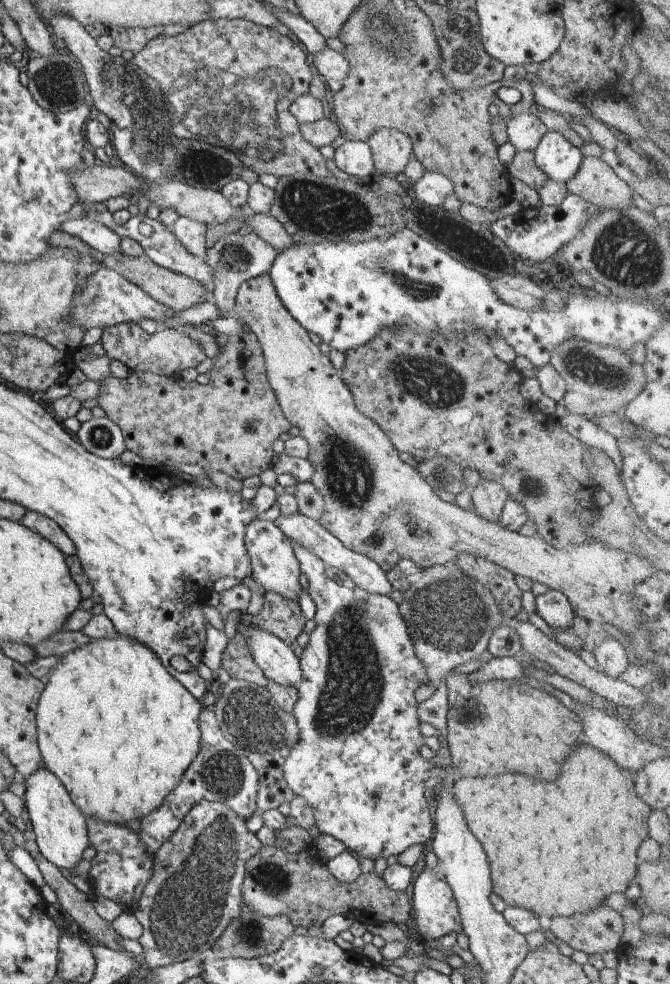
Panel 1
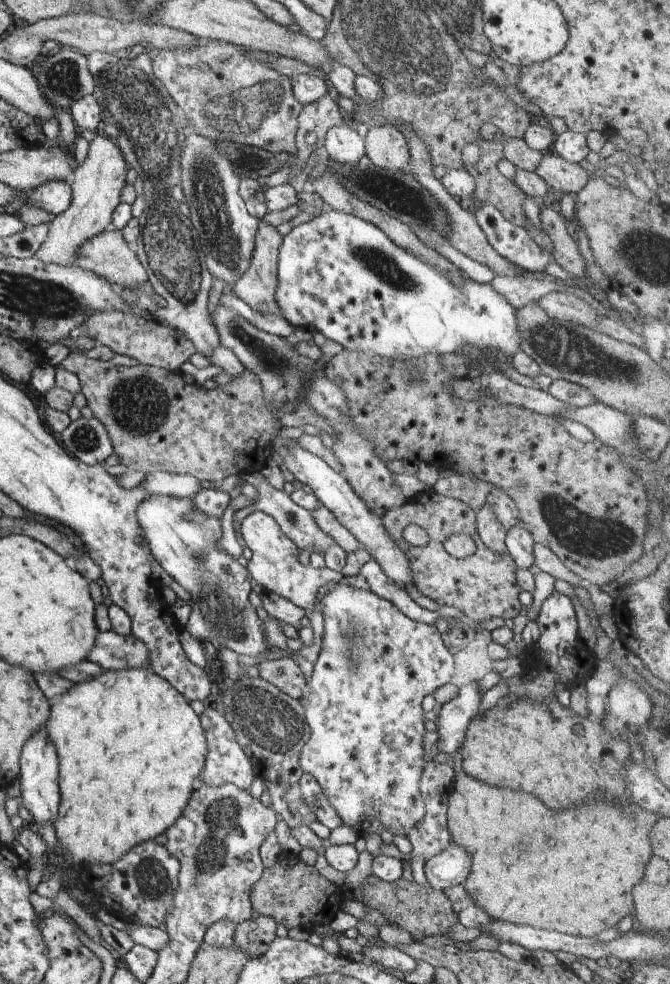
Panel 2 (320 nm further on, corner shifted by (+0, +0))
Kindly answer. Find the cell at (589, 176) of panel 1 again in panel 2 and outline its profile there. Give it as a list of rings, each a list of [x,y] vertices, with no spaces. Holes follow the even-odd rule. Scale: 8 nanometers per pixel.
[[[553,151],[543,153],[535,173],[546,181],[546,184],[555,190],[558,196],[582,190],[591,177],[580,163],[569,161]]]

